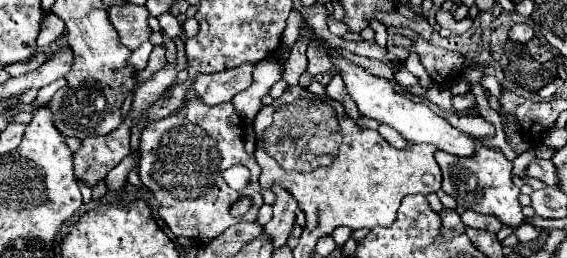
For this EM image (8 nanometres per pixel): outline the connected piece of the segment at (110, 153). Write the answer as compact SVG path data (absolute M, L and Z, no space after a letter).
M125 116L121 128L113 132L113 136L91 136L81 142L81 148L73 154L75 178L77 182L85 182L89 188L97 186L117 162L121 162L129 152L129 136L133 124L141 120L131 120Z

